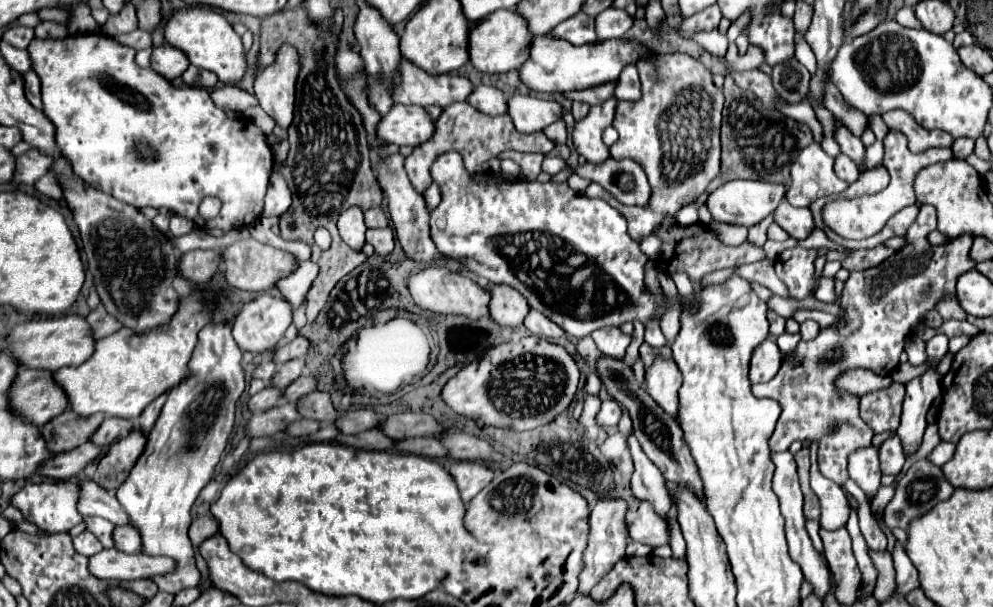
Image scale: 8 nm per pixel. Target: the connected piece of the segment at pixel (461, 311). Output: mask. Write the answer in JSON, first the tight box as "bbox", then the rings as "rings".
{"bbox":[407,266,489,320],"rings":[[[427,266],[419,272],[413,272],[407,278],[407,288],[417,306],[431,310],[435,314],[459,314],[459,316],[467,316],[473,320],[487,316],[487,304],[489,304],[487,290],[477,286],[465,274],[451,272],[445,266]]]}

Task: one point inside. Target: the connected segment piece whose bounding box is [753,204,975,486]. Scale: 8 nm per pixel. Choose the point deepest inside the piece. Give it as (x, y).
(883, 305)

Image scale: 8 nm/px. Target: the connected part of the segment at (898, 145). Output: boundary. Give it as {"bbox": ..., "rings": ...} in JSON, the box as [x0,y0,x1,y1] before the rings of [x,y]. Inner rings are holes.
{"bbox":[823,130,953,240],"rings":[[[891,130],[887,134],[887,138],[883,140],[885,144],[885,166],[887,172],[891,176],[891,182],[885,190],[881,190],[879,194],[873,196],[859,196],[859,198],[841,198],[841,200],[833,200],[827,202],[823,206],[823,222],[827,228],[831,228],[835,234],[839,234],[841,238],[851,238],[851,240],[861,240],[861,238],[871,238],[875,236],[885,222],[899,212],[901,208],[915,204],[915,192],[913,192],[913,180],[917,176],[919,170],[937,164],[937,162],[947,162],[953,158],[953,152],[949,148],[933,148],[927,150],[925,154],[913,154],[907,148],[907,138],[895,130]]]}

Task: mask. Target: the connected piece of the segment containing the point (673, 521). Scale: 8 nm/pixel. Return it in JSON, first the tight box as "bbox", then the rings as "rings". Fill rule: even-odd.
{"bbox":[669,498,685,560],"rings":[[[671,498],[671,508],[669,510],[671,538],[669,538],[669,546],[673,550],[673,558],[685,560],[685,540],[681,530],[679,530],[679,523],[677,522],[677,506],[675,500]]]}

